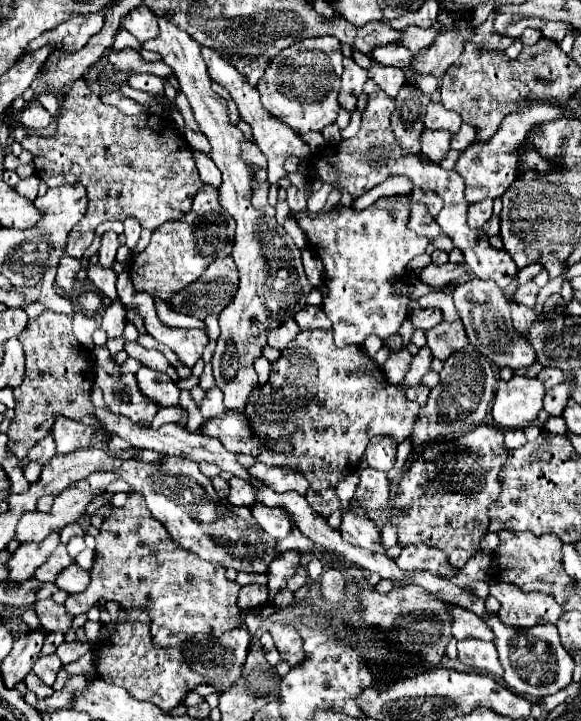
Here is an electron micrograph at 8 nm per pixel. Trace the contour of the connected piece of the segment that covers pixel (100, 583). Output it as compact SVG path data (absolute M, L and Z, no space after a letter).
M132 491L128 495L128 501L122 508L113 508L112 515L102 523L100 533L96 535L96 559L90 569L90 585L84 593L70 595L64 603L66 613L70 617L76 617L80 613L86 613L94 603L98 601L118 601L122 607L138 607L144 603L144 599L152 599L152 641L158 643L158 647L170 647L180 645L184 641L190 641L194 635L204 633L210 637L220 637L222 633L234 629L240 625L242 611L236 607L240 585L234 581L228 581L224 575L224 567L212 561L204 561L196 557L194 553L174 545L170 535L166 533L162 523L156 520L146 503L142 501L142 495Z

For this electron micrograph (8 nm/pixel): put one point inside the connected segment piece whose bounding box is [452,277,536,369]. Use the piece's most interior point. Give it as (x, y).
(488, 325)

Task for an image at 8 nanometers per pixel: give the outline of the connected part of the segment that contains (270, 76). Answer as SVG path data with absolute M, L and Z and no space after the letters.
M330 35L304 39L280 51L268 63L264 75L258 81L258 93L264 109L298 135L322 131L326 125L334 123L340 109L336 95L340 89L342 59L340 41Z

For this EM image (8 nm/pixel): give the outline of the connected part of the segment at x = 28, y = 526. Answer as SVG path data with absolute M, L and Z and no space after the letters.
M94 471L94 473L88 475L88 479L82 479L82 481L72 483L68 489L64 489L64 491L56 497L54 507L52 507L50 513L40 513L40 511L36 511L36 513L24 513L22 519L18 521L18 527L16 527L16 539L18 539L20 543L24 543L24 541L36 541L36 543L40 543L40 541L44 541L48 535L60 533L68 523L78 521L82 515L86 515L86 507L88 507L100 493L104 493L104 491L108 489L108 485L114 483L114 481L116 481L116 473L114 473L114 471Z

